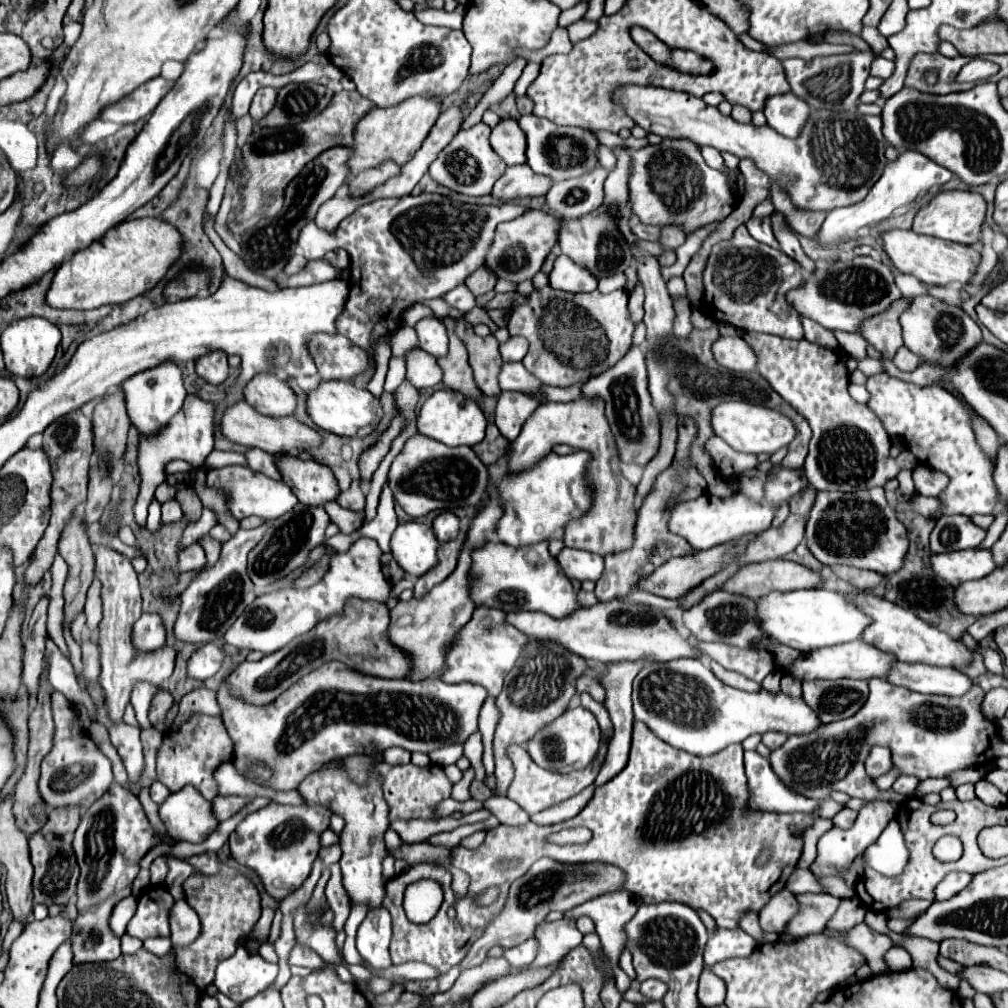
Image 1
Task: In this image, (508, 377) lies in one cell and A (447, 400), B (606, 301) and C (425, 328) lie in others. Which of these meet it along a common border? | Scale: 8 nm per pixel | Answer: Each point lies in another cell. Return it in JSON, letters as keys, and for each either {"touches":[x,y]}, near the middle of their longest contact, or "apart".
{"A":"apart","B":{"touches":[531,373]},"C":"apart"}

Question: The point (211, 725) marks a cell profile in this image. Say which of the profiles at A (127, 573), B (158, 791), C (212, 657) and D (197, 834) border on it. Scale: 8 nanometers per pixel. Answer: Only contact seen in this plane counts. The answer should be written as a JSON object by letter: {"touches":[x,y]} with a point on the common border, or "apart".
{"A":"apart","B":{"touches":[164,785]},"C":"apart","D":{"touches":[196,789]}}

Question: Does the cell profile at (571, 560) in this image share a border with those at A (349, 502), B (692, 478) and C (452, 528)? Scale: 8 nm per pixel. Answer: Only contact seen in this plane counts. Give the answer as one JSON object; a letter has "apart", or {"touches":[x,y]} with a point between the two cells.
{"A":"apart","B":{"touches":[603,568]},"C":"apart"}

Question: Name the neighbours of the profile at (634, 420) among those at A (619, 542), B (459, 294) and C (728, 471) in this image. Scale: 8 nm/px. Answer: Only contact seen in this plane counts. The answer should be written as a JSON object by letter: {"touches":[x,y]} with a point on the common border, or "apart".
{"A":{"touches":[607,422]},"B":"apart","C":"apart"}

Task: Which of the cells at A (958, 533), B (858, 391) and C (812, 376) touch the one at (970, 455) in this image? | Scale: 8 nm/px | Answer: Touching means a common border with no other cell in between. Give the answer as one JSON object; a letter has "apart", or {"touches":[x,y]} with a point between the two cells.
{"A":{"touches":[953,514]},"B":{"touches":[868,391]},"C":{"touches":[881,421]}}

